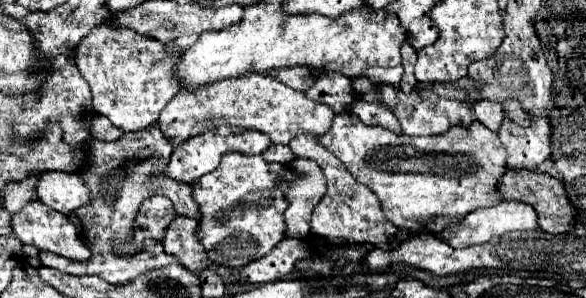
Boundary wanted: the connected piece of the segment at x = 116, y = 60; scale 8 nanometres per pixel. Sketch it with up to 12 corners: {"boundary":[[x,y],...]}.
{"boundary":[[116,24],[76,46],[96,114],[124,132],[178,94],[178,56]]}

